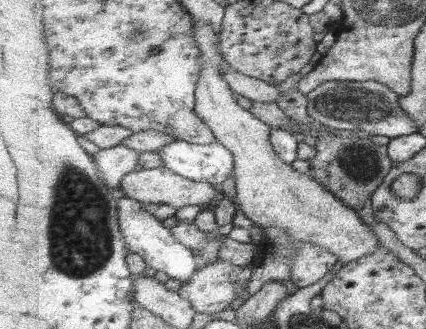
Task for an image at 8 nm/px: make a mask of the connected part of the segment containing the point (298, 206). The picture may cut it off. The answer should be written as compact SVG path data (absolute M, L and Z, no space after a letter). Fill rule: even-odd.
M194 20L194 38L201 50L201 69L198 81L195 111L203 118L207 127L213 131L218 141L227 146L235 156L234 178L236 179L236 203L244 215L263 228L283 228L289 237L297 241L313 242L330 249L344 264L358 260L360 257L376 252L381 246L375 233L359 217L355 209L351 209L342 198L337 197L323 183L318 182L310 172L299 173L291 164L275 151L271 143L273 128L261 121L250 109L243 107L234 89L226 80L222 69L225 62L220 50L220 38L211 24L203 20Z

